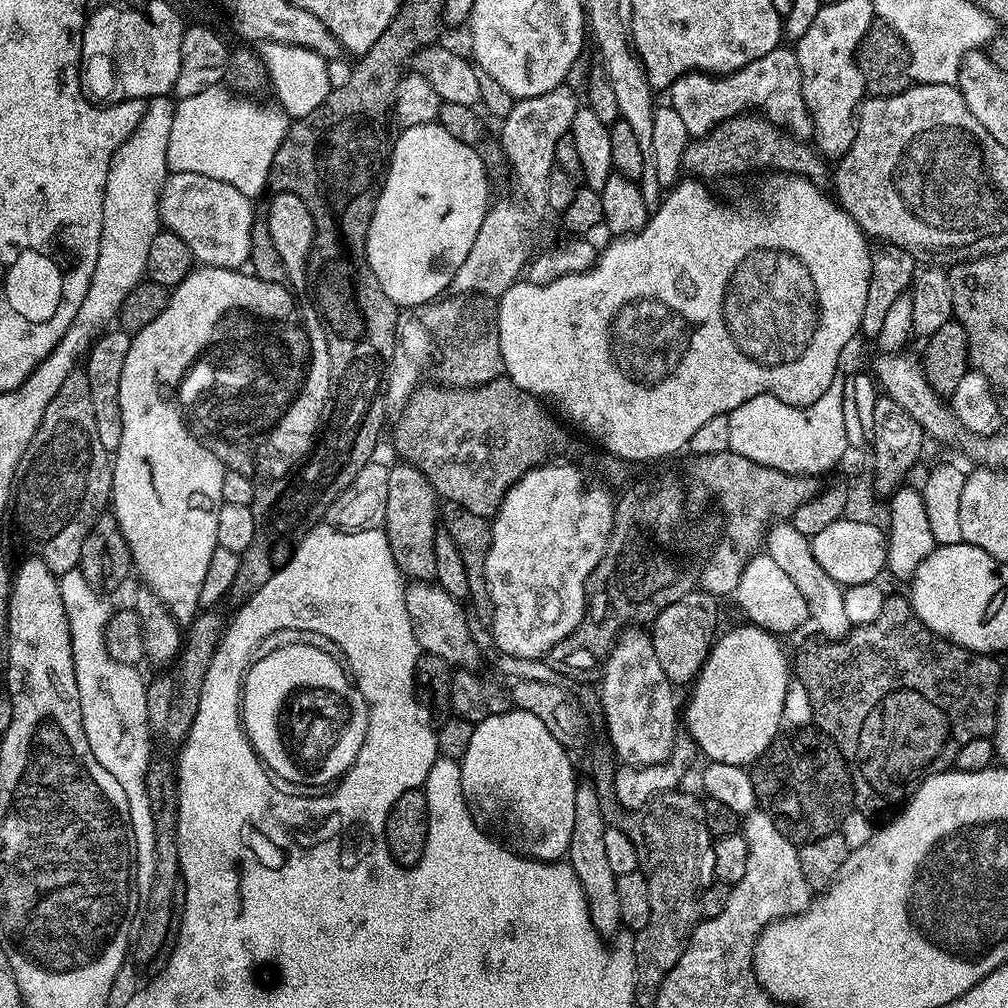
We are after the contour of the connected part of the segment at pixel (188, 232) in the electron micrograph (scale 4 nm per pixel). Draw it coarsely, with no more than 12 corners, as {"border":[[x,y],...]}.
{"border":[[172,172],[167,231],[201,265],[251,258],[252,204],[218,178]]}

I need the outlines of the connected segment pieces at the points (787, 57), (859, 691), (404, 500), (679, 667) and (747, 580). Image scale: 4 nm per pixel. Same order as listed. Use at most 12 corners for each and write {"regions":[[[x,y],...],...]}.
{"regions":[[[795,51],[667,89],[689,137],[755,110],[812,140]],[[889,595],[808,644],[794,676],[848,764],[895,809],[995,733],[999,659]],[[389,467],[382,531],[409,581],[435,577],[438,497]],[[687,592],[650,624],[674,686],[691,685],[717,637],[717,597]],[[766,554],[749,556],[734,600],[766,632],[809,623],[806,598]]]}

